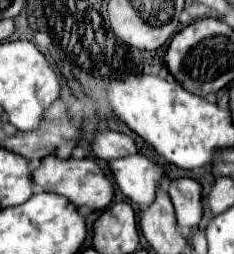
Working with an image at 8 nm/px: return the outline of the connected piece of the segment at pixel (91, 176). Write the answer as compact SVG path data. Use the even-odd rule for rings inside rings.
M54 155L44 157L40 167L32 171L32 183L40 191L66 197L76 207L104 209L114 197L114 185L110 177L92 159L58 159Z

